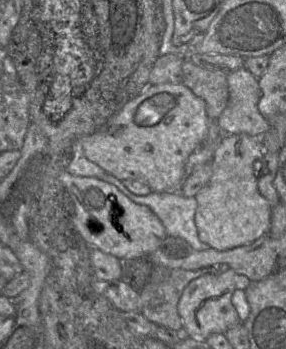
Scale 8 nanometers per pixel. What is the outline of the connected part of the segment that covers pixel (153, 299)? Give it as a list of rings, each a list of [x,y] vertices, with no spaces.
[[[220,264],[200,270],[173,269],[154,266],[146,286],[140,291],[140,313],[157,326],[171,330],[182,329],[178,302],[186,286],[206,274],[221,274],[230,267]]]

